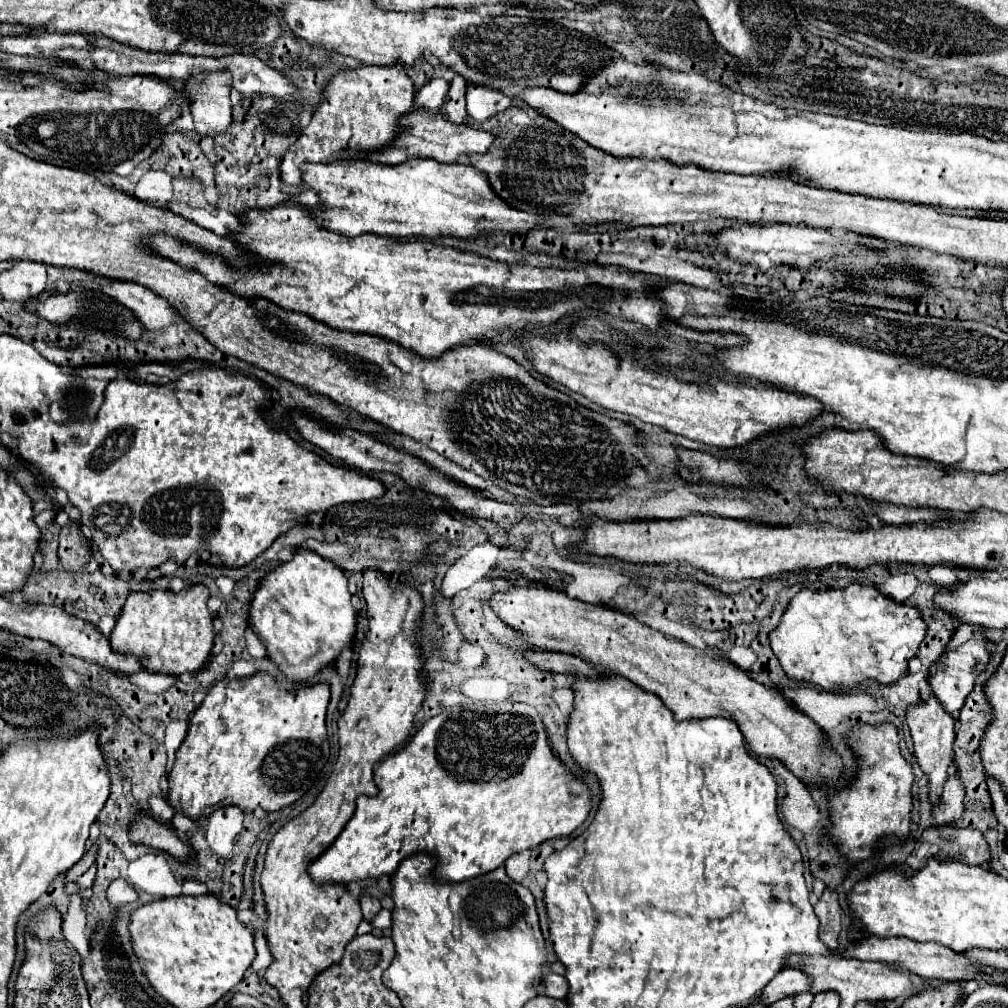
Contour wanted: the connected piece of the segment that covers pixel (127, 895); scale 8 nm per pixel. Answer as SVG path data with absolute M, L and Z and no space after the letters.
M114 880L108 888L108 900L110 904L114 904L114 908L126 902L134 902L136 898L138 898L136 890L126 880Z

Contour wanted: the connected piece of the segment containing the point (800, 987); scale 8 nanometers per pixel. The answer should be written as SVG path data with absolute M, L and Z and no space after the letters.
M784 968L762 990L762 1000L766 1000L766 1004L772 1004L786 996L796 996L800 992L810 992L810 976L794 968Z

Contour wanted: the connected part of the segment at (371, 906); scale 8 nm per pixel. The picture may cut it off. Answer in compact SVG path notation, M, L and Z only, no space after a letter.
M362 896L360 898L360 908L362 908L362 916L366 922L372 922L374 916L380 912L380 900L372 898L372 896Z

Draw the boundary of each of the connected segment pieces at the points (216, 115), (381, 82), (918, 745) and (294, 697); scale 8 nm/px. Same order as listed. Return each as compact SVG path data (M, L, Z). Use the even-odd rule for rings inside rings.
M214 72L202 76L202 80L186 82L190 96L194 96L194 108L190 108L196 132L202 136L216 136L232 126L230 104L230 76Z
M360 66L356 70L340 72L332 78L324 90L324 102L314 108L312 122L302 128L298 140L286 152L286 160L280 164L280 178L288 186L302 190L290 196L304 208L322 208L320 196L314 190L306 190L300 166L304 162L334 162L336 152L378 152L390 146L400 134L400 118L414 110L414 86L402 66Z
M930 694L928 700L920 700L918 704L910 706L906 710L906 720L908 720L910 732L912 732L912 740L914 740L916 762L920 766L920 770L928 776L930 804L934 806L934 804L938 804L942 786L948 780L948 776L952 772L952 764L954 764L954 740L956 740L954 718L944 710L940 700L934 694Z
M264 672L216 682L210 686L204 702L190 716L188 734L176 750L176 760L168 774L168 804L176 812L198 820L210 816L222 806L238 806L242 812L252 812L256 808L278 812L280 808L296 802L328 762L328 736L324 722L328 700L328 684L286 692L270 674Z

